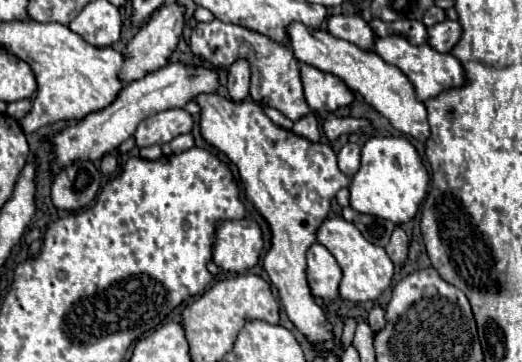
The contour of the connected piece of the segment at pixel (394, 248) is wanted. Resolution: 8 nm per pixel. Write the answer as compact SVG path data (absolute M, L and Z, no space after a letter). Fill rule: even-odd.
M395 227L393 235L391 235L391 241L385 247L385 251L395 265L401 265L407 259L407 255L409 255L409 237L401 227Z

